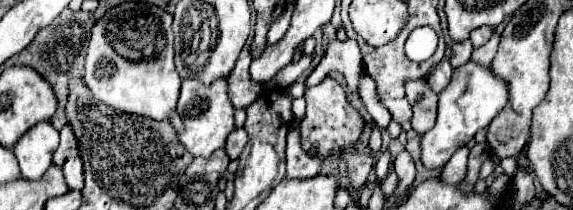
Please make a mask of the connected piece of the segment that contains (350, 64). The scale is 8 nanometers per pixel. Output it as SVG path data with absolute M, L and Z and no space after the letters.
M332 39L326 45L326 53L324 53L322 61L312 69L312 73L306 77L304 85L306 87L318 85L330 71L344 73L346 81L348 81L348 89L356 95L356 87L358 87L360 73L362 73L362 55L360 55L360 47L354 39L348 39L348 41Z

